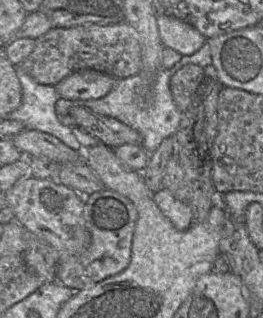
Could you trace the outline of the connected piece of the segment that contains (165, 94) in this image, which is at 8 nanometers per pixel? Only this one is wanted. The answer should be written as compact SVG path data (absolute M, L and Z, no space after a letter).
M207 41L203 46L191 55L183 55L181 60L171 68L161 68L155 76L152 92L149 96L140 96L135 93L135 89L141 83L141 76L138 74L129 78L118 79L111 91L104 97L94 100L68 100L59 98L55 104L55 111L60 118L69 115L69 111L74 106L83 106L91 109L100 115L109 116L119 120L136 130L142 137L142 146L149 153L154 153L162 141L173 136L182 121L183 114L176 107L170 90L171 76L186 64L197 64L211 71L212 56L210 46Z

